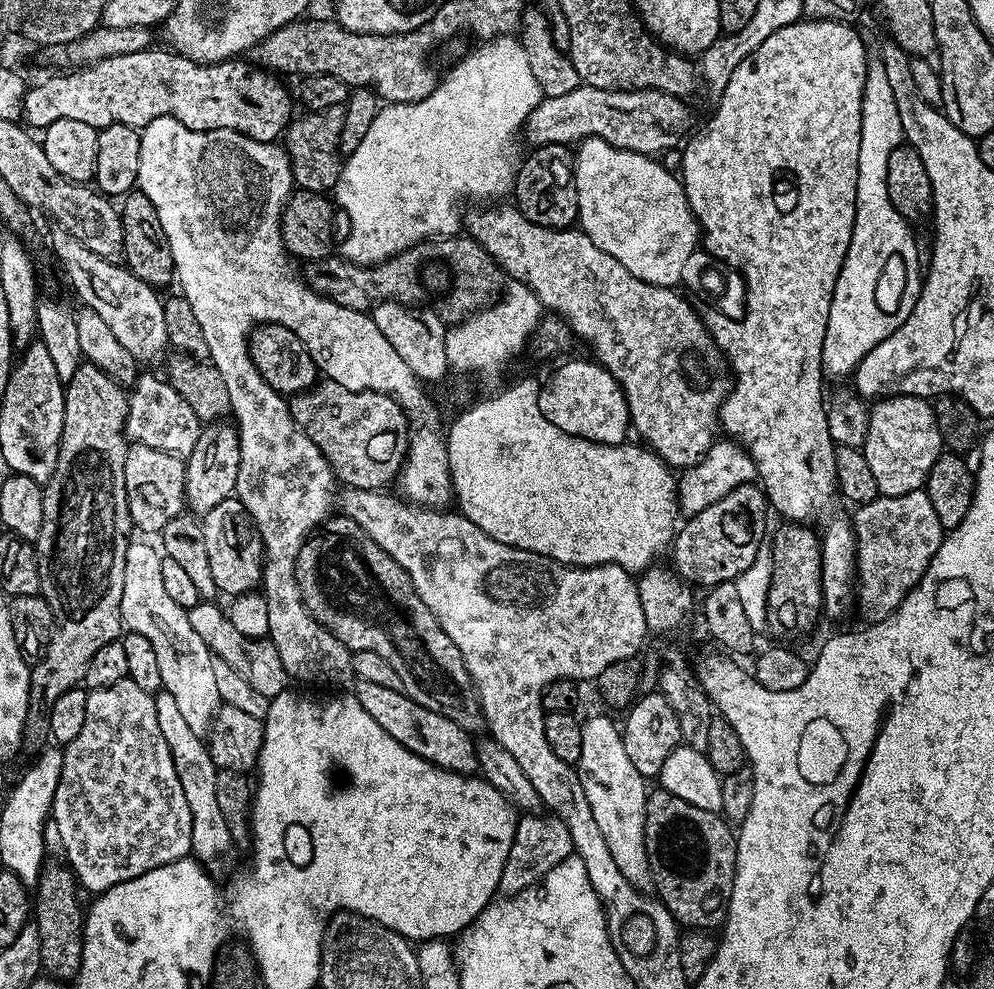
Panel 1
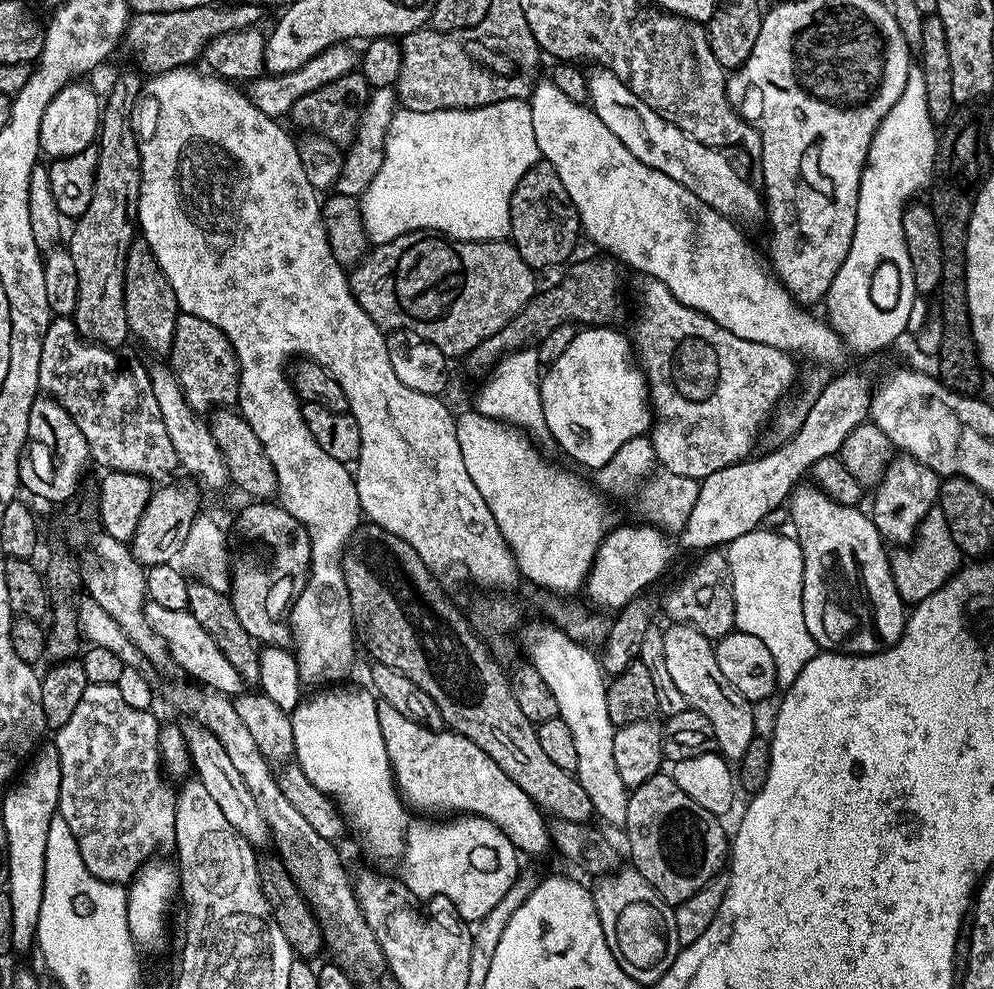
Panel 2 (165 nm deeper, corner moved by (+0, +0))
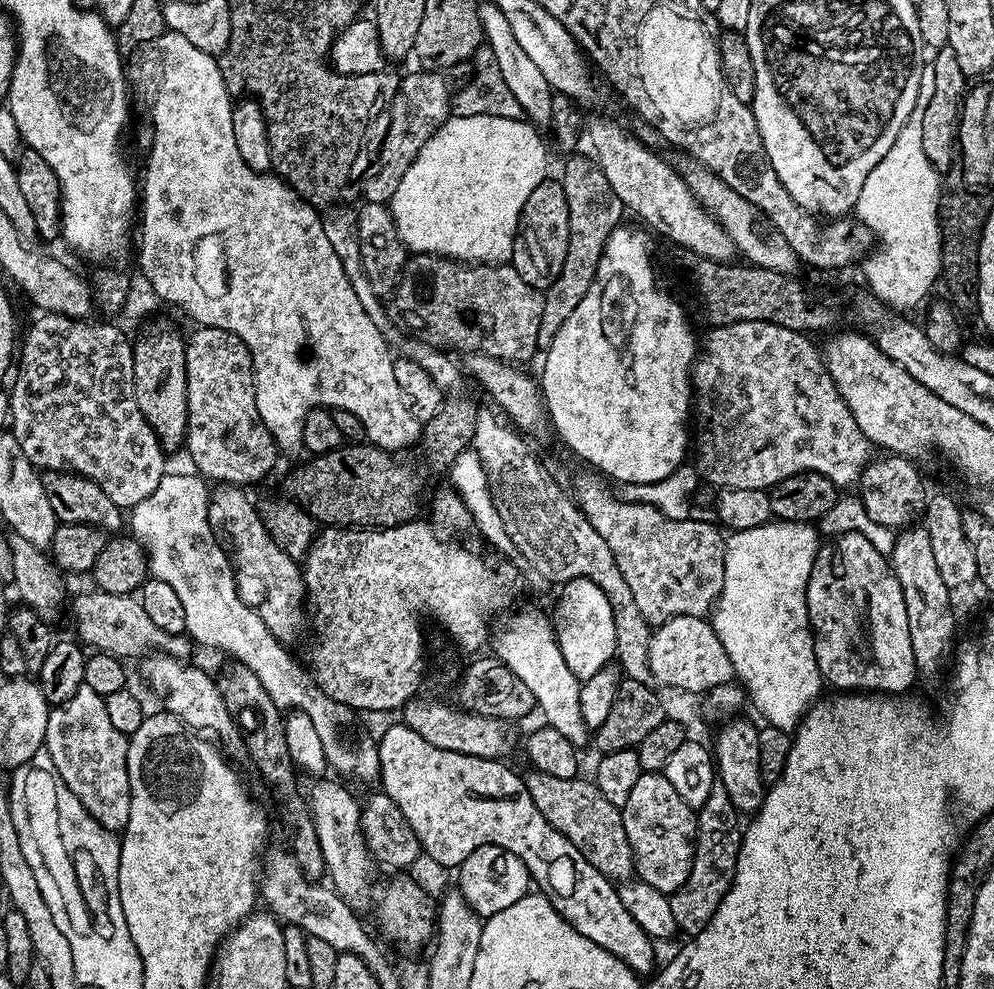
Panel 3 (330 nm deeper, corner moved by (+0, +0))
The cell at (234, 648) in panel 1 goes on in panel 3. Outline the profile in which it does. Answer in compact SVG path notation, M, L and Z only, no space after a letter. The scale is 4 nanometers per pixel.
M99 590L91 591L85 596L78 597L72 604L72 616L76 619L75 635L89 649L129 658L128 656L135 654L136 648L148 648L144 650L155 650L180 661L187 661L190 658L192 648L194 649L193 641L187 635L170 635L166 634L166 630L158 630L158 626L154 626L153 620L146 615L146 610L142 610L135 595L123 596L106 594Z

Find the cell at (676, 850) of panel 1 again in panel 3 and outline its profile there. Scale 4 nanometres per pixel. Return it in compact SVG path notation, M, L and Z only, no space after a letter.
M641 771L638 782L630 789L630 798L626 798L624 807L620 809L620 817L622 826L626 830L626 838L630 842L635 875L642 882L654 886L654 890L665 894L677 892L686 882L686 878L690 878L690 866L694 862L696 812L693 808L682 802L678 790L670 786L663 772Z

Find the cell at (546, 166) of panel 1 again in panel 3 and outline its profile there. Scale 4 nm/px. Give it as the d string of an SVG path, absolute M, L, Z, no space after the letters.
M545 178L534 190L530 190L530 198L526 198L526 206L520 211L520 226L512 243L512 259L514 270L530 286L545 290L550 287L567 256L567 240L570 238L570 217L567 213L566 194L559 179Z

